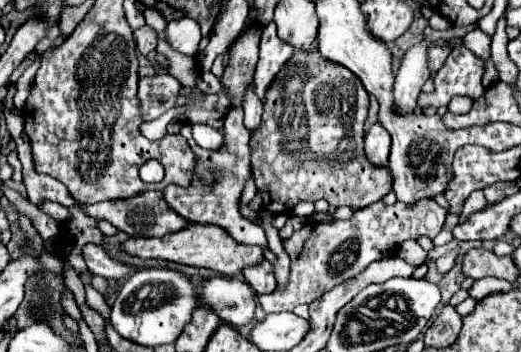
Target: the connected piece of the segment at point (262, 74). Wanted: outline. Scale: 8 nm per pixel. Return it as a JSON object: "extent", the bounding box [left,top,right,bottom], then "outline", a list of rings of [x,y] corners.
{"extent":[254,23,294,101],"outline":[[[268,23],[260,37],[260,59],[254,73],[254,85],[256,95],[264,101],[264,91],[268,83],[272,83],[274,75],[280,71],[280,67],[292,57],[294,47],[278,37],[276,23]]]}

